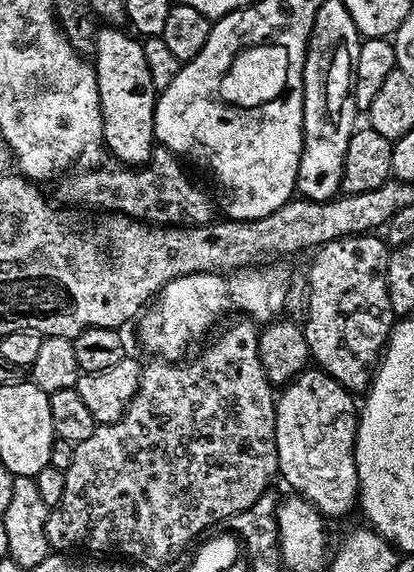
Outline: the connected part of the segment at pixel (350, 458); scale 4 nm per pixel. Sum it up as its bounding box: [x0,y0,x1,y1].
[276,369,359,516]

